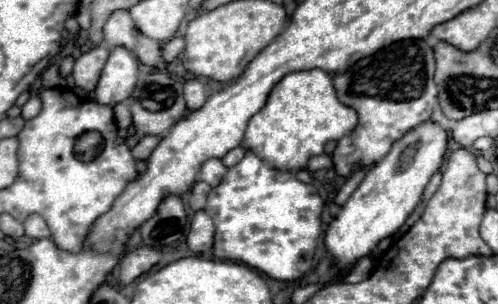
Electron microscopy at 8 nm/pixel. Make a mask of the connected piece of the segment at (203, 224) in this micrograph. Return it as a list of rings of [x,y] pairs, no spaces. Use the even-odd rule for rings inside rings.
[[[198,210],[194,214],[192,224],[190,224],[190,232],[186,236],[186,244],[196,254],[208,252],[212,248],[212,244],[214,244],[214,222],[204,210]]]

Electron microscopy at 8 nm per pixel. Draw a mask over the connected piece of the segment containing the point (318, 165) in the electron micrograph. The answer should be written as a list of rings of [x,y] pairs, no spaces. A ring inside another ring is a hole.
[[[320,154],[320,156],[312,156],[308,160],[308,170],[322,170],[322,168],[330,168],[330,156],[328,154]]]

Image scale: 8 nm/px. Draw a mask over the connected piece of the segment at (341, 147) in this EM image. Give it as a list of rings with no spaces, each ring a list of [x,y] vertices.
[[[426,40],[394,42],[372,56],[358,60],[342,74],[332,76],[338,98],[358,114],[356,128],[336,142],[332,152],[336,174],[350,176],[354,168],[366,168],[380,162],[392,144],[414,126],[426,122],[438,104],[434,82],[434,52]]]

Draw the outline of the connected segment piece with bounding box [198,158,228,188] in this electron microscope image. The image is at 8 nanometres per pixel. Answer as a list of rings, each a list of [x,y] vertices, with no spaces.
[[[210,158],[210,160],[206,160],[204,164],[202,164],[202,170],[200,170],[200,174],[198,174],[198,178],[200,180],[204,180],[204,182],[208,182],[212,188],[222,180],[222,176],[226,174],[226,166],[220,162],[220,160],[216,160],[216,158]]]

